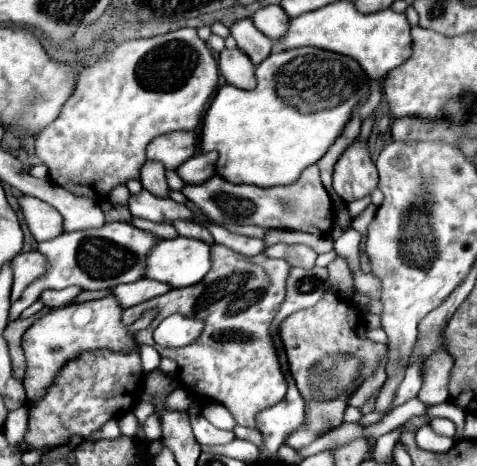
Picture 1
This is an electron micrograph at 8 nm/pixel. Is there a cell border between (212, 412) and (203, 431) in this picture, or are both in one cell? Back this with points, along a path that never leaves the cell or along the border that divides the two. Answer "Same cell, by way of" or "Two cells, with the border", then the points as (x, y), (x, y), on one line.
Two cells, with the border (201, 415), (216, 428), (233, 431)

